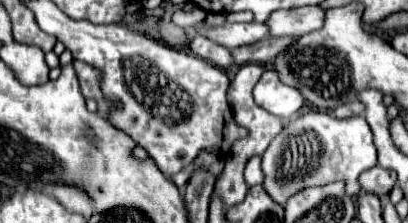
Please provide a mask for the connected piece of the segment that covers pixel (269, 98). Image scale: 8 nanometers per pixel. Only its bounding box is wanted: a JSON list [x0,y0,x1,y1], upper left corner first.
[254,70,304,118]

